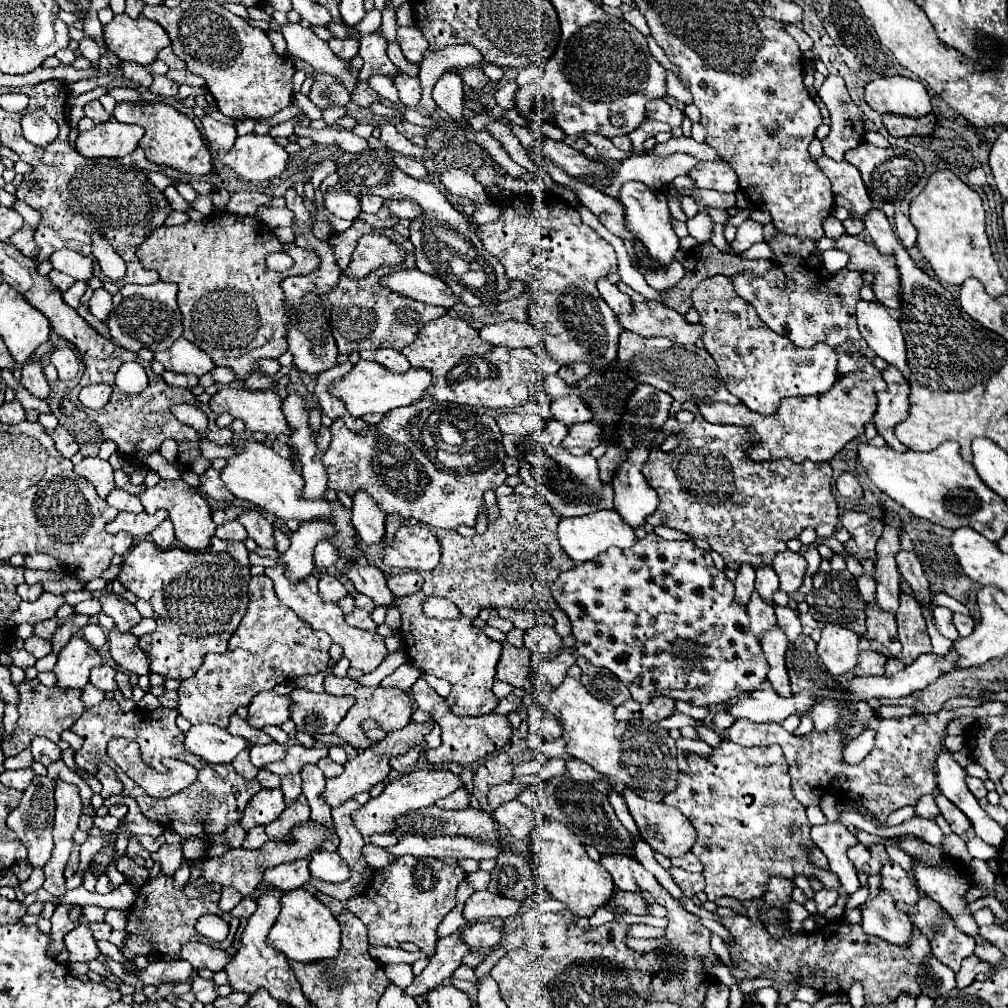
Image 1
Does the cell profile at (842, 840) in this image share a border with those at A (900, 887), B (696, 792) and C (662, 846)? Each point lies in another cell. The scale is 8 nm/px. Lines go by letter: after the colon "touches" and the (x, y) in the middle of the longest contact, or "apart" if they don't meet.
A: apart
B: touches (838, 879)
C: apart

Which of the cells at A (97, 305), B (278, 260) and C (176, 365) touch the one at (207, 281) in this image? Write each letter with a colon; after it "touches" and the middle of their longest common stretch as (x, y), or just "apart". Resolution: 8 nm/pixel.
A: apart
B: touches (278, 270)
C: touches (200, 348)

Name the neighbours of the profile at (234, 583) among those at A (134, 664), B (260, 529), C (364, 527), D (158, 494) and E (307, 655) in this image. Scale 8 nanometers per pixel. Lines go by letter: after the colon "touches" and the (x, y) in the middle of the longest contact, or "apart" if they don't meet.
A: touches (144, 653)
B: apart
C: apart
D: touches (192, 550)
E: touches (230, 636)

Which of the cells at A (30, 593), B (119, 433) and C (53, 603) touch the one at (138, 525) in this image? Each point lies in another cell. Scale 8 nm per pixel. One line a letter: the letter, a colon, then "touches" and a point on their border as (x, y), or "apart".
A: apart
B: apart
C: apart

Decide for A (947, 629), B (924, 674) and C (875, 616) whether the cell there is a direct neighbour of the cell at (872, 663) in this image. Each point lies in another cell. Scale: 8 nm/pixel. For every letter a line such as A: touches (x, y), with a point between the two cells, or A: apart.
A: apart
B: touches (867, 675)
C: touches (878, 653)

